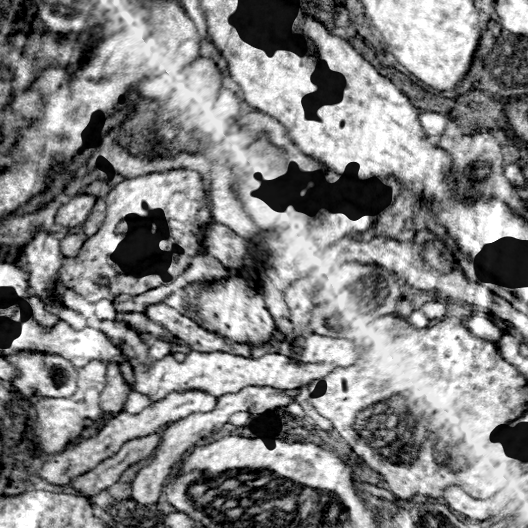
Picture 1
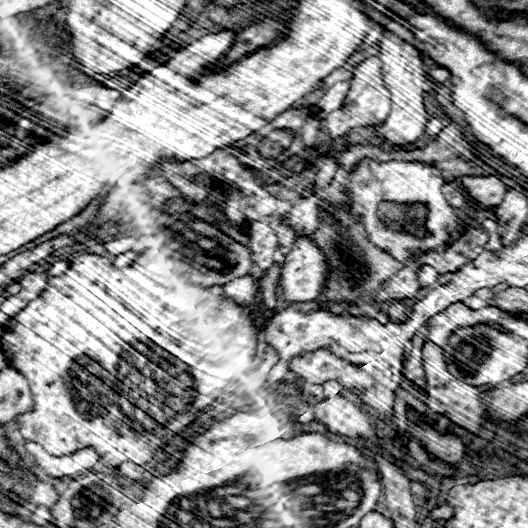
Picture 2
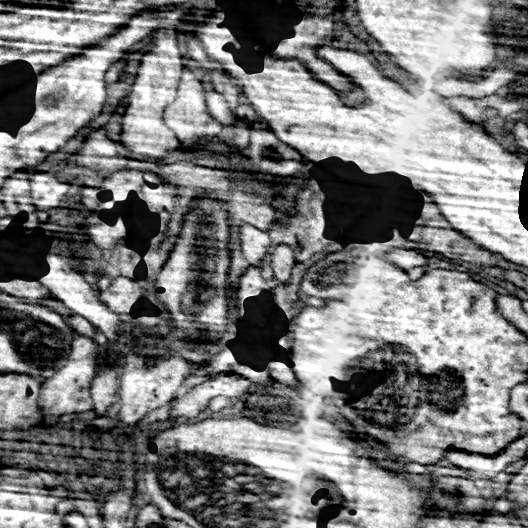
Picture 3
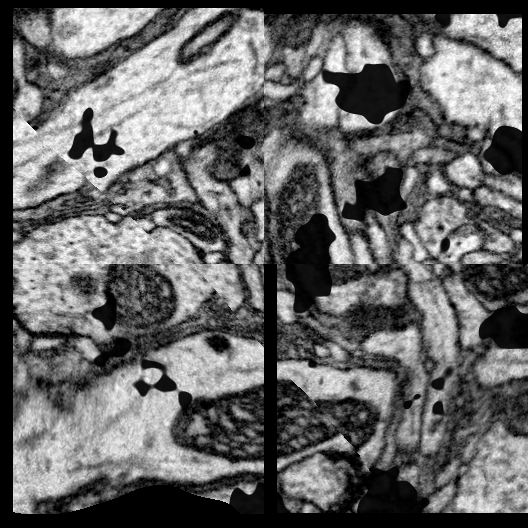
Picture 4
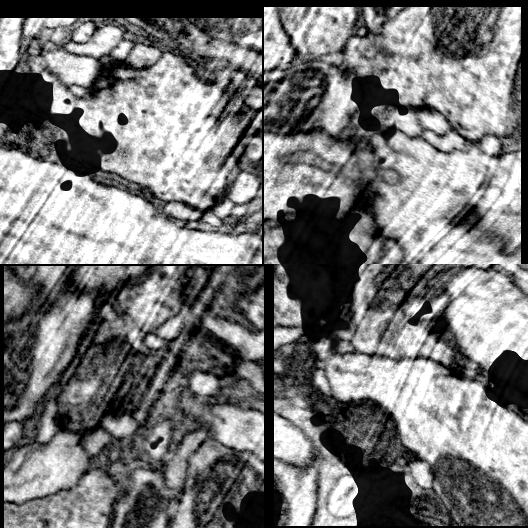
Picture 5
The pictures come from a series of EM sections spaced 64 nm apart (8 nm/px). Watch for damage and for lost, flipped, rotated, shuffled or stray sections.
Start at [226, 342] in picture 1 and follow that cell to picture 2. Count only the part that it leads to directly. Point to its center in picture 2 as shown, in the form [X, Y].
[405, 284]

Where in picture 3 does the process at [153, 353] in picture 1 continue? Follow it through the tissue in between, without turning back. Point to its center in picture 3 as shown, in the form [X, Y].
[150, 321]

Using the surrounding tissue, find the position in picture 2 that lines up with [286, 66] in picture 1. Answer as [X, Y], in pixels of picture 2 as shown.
[276, 58]

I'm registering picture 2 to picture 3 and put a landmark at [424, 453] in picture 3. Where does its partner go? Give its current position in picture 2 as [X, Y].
[114, 454]

